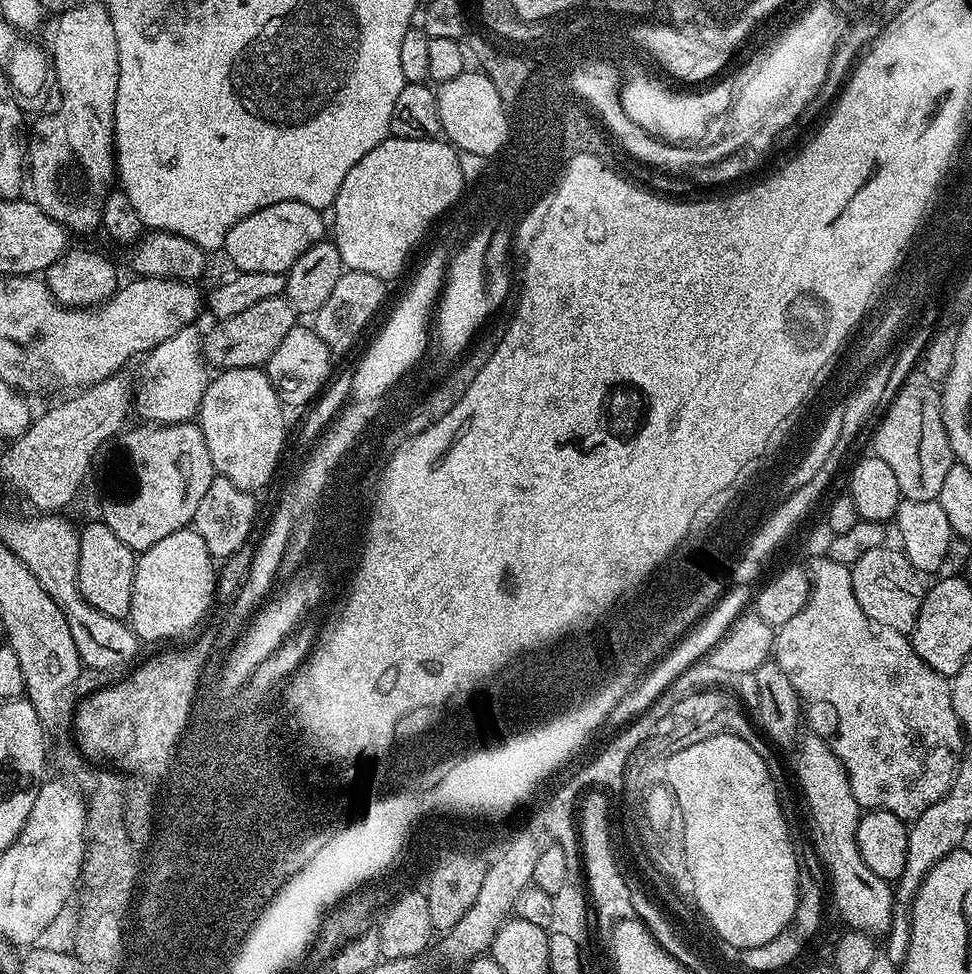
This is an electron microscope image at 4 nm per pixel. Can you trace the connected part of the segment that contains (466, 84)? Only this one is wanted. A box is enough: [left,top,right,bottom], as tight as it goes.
[435,70,504,154]

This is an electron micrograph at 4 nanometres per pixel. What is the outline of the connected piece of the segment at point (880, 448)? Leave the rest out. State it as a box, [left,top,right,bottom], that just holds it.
[870,382,954,502]

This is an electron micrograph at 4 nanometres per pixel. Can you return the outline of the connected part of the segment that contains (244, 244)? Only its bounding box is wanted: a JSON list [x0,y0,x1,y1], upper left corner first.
[223,202,324,272]

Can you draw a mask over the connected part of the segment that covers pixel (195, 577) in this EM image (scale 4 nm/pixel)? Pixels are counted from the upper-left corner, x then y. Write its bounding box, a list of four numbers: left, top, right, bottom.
[130,526,216,641]

